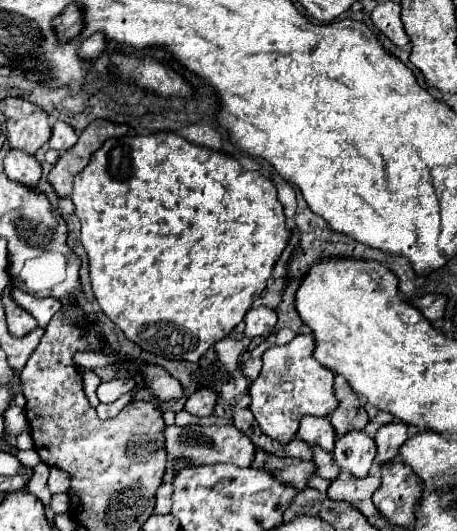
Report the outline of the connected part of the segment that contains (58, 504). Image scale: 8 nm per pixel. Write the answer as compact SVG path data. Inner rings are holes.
M53 495L51 497L51 503L49 503L49 509L57 515L57 513L67 513L69 511L69 495Z

